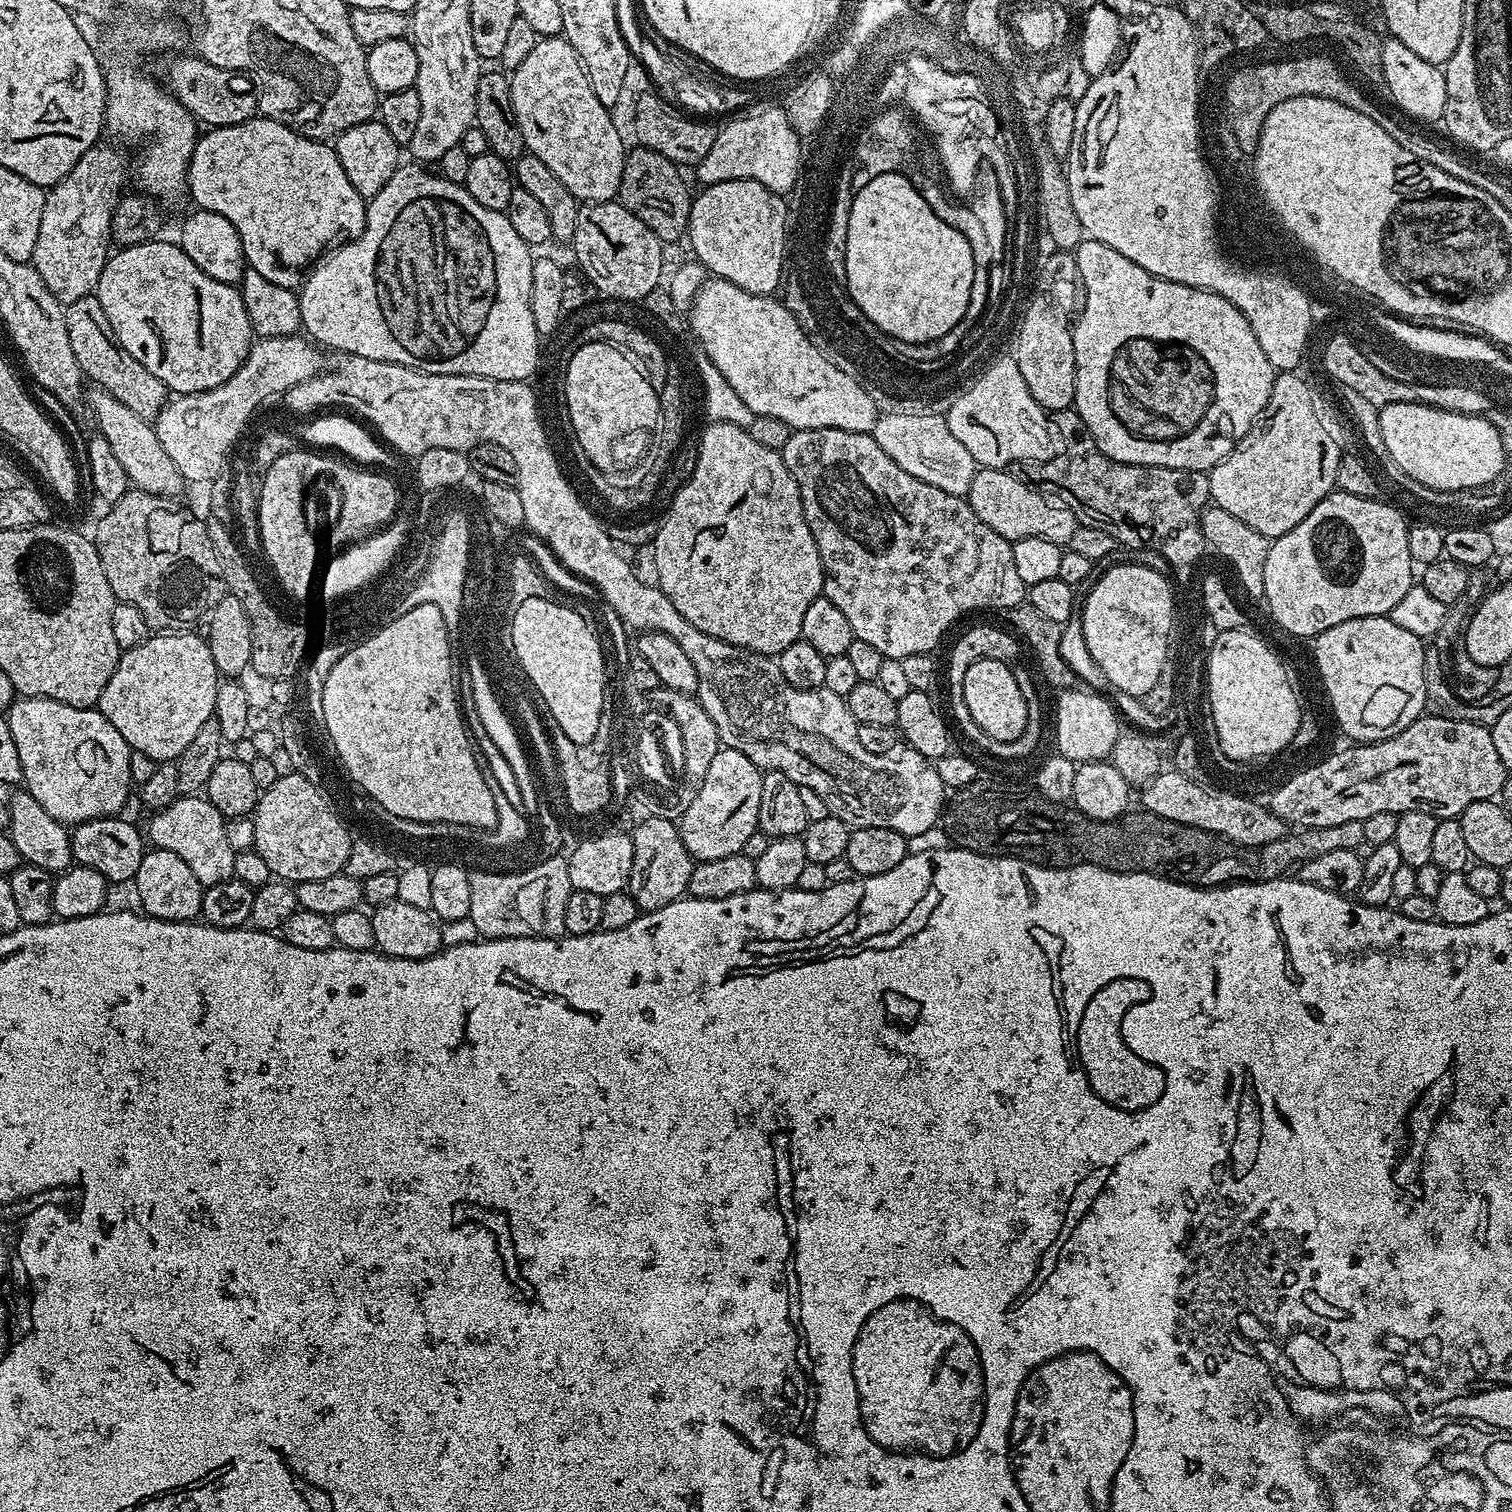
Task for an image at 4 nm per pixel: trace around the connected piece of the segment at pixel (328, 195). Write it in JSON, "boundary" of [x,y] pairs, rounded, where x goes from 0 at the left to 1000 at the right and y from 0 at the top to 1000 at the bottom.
{"boundary":[[[171,75],[157,83],[138,85],[136,88],[136,90],[134,88],[130,92],[127,104],[124,108],[123,127],[127,129],[127,132],[130,134],[128,136],[130,138],[136,138],[142,142],[147,142],[147,144],[152,146],[152,149],[155,149],[155,152],[157,152],[157,157],[160,157],[160,165],[161,166],[163,177],[171,179],[171,181],[173,181],[173,184],[181,187],[181,189],[189,189],[194,192],[198,191],[200,188],[200,183],[196,181],[198,177],[202,177],[201,178],[203,178],[207,173],[211,173],[220,163],[224,163],[231,159],[235,159],[239,155],[239,152],[242,149],[242,142],[243,141],[241,130],[238,130],[237,126],[234,126],[231,118],[229,118],[229,112],[226,112],[226,107],[224,107],[224,102],[219,95],[202,91],[200,89],[192,86],[187,81],[178,79],[177,77]]]}

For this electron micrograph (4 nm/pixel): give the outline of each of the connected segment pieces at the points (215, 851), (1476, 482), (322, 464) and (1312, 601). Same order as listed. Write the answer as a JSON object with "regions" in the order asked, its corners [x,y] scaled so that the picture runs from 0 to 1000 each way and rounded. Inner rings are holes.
{"regions":[[[[132,525],[120,526],[101,537],[103,538],[98,542],[98,550],[97,548],[97,556],[101,561],[118,565],[134,586],[154,581],[156,563],[149,554],[149,540],[138,528]]],[[[925,266],[911,272],[914,292],[922,304],[935,318],[950,325],[966,325],[968,323],[981,323],[991,316],[995,309],[993,290],[989,280],[981,274],[968,274],[947,270],[943,267]]],[[[209,298],[198,298],[188,300],[174,310],[175,318],[171,322],[171,333],[168,339],[170,342],[172,341],[172,360],[175,362],[175,368],[186,390],[201,396],[207,391],[210,381],[209,372],[212,370],[212,362],[225,364],[251,352],[262,341],[263,326],[261,319],[251,315],[251,312],[241,311],[225,303],[219,304],[219,301]]],[[[882,324],[856,351],[839,359],[836,380],[837,402],[853,420],[866,422],[874,420],[880,414],[885,414],[885,411],[917,407],[935,385],[933,361],[930,361],[931,348],[929,339],[922,334]]]]}

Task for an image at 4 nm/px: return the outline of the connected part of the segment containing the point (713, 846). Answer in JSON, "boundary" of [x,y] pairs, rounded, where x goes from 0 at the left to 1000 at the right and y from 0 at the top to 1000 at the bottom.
{"boundary":[[[477,494],[470,503],[470,510],[464,515],[464,520],[460,522],[458,530],[452,534],[452,540],[449,540],[450,554],[458,569],[483,567],[483,565],[492,563],[496,552],[502,548],[501,533],[504,533],[504,509],[493,497]]]}

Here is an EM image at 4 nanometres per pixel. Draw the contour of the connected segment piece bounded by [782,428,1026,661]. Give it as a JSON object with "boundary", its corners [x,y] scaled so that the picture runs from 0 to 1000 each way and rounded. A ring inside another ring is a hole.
{"boundary":[[[530,283],[524,285],[522,292],[517,298],[520,311],[525,316],[530,329],[530,337],[533,340],[533,345],[536,348],[536,353],[538,353],[538,358],[541,361],[541,366],[544,369],[545,375],[544,394],[557,407],[562,411],[562,417],[564,421],[570,423],[573,427],[578,427],[579,430],[585,437],[596,437],[602,435],[602,433],[616,433],[620,430],[622,423],[627,418],[627,415],[634,407],[640,405],[646,405],[647,402],[662,402],[666,403],[678,399],[679,387],[671,375],[670,358],[663,356],[663,353],[657,353],[647,340],[640,334],[640,330],[631,327],[626,327],[626,324],[620,324],[620,321],[615,321],[615,319],[610,319],[610,316],[604,316],[604,313],[599,313],[576,287],[573,286],[563,286],[562,284],[552,284],[551,283]]]}

